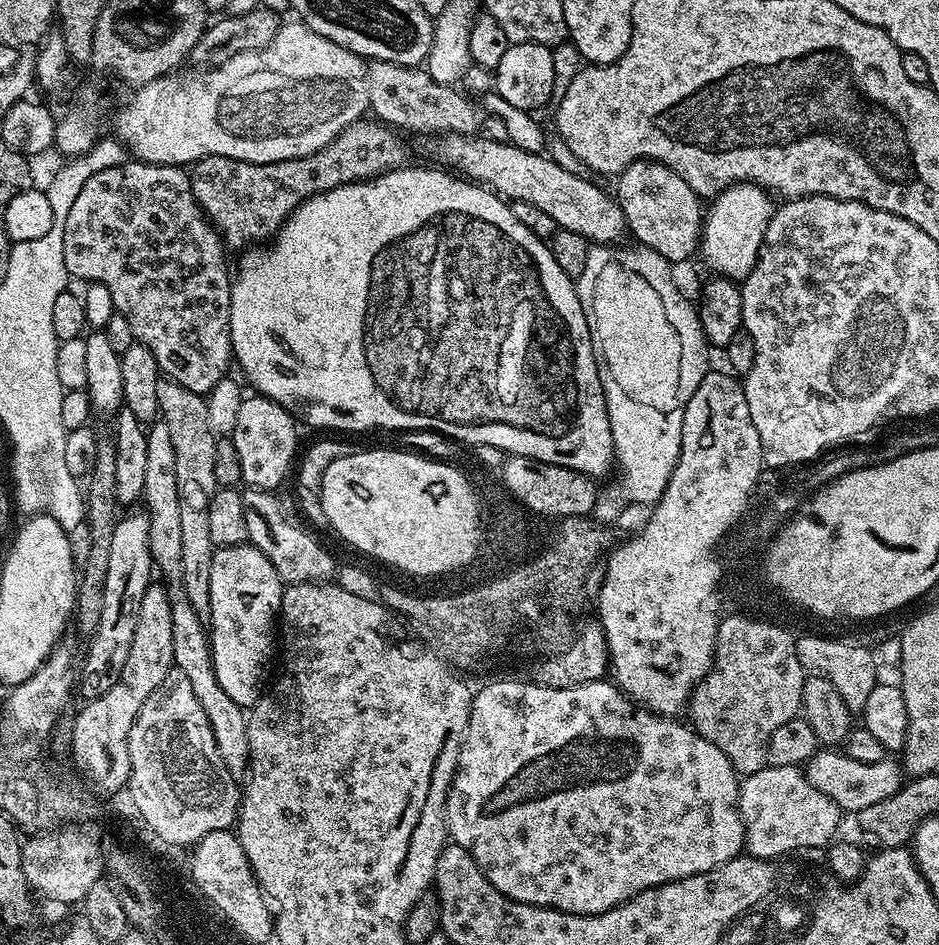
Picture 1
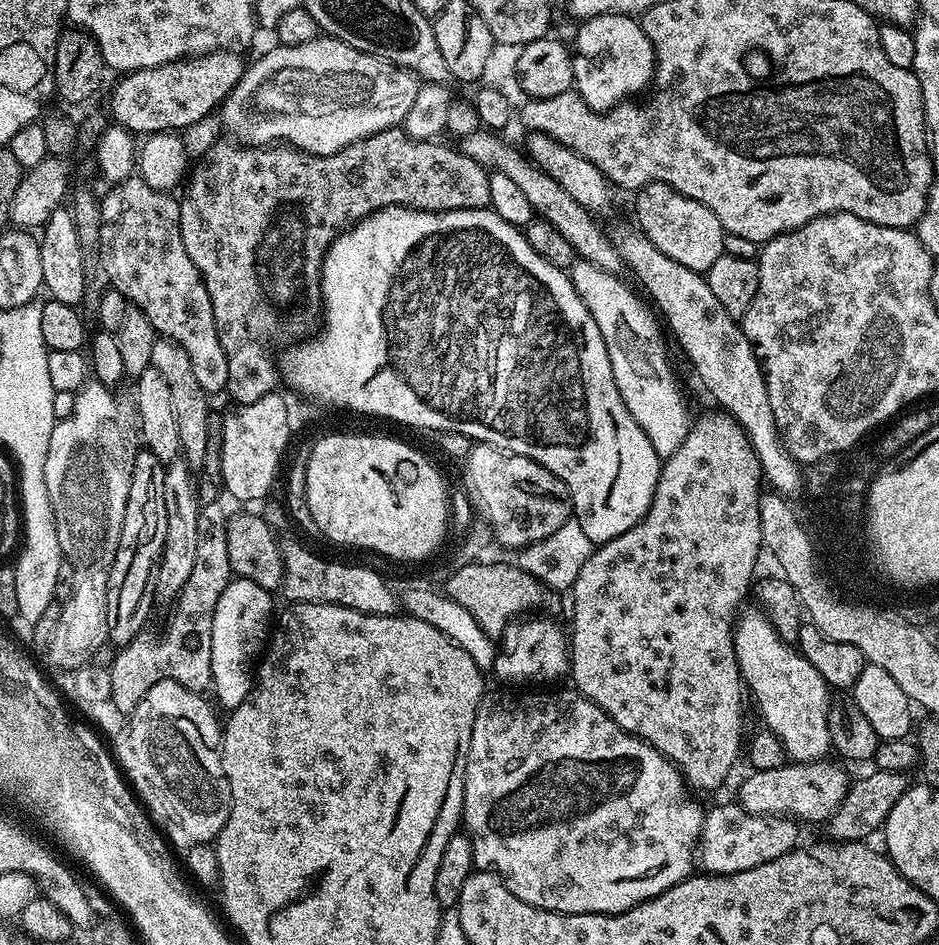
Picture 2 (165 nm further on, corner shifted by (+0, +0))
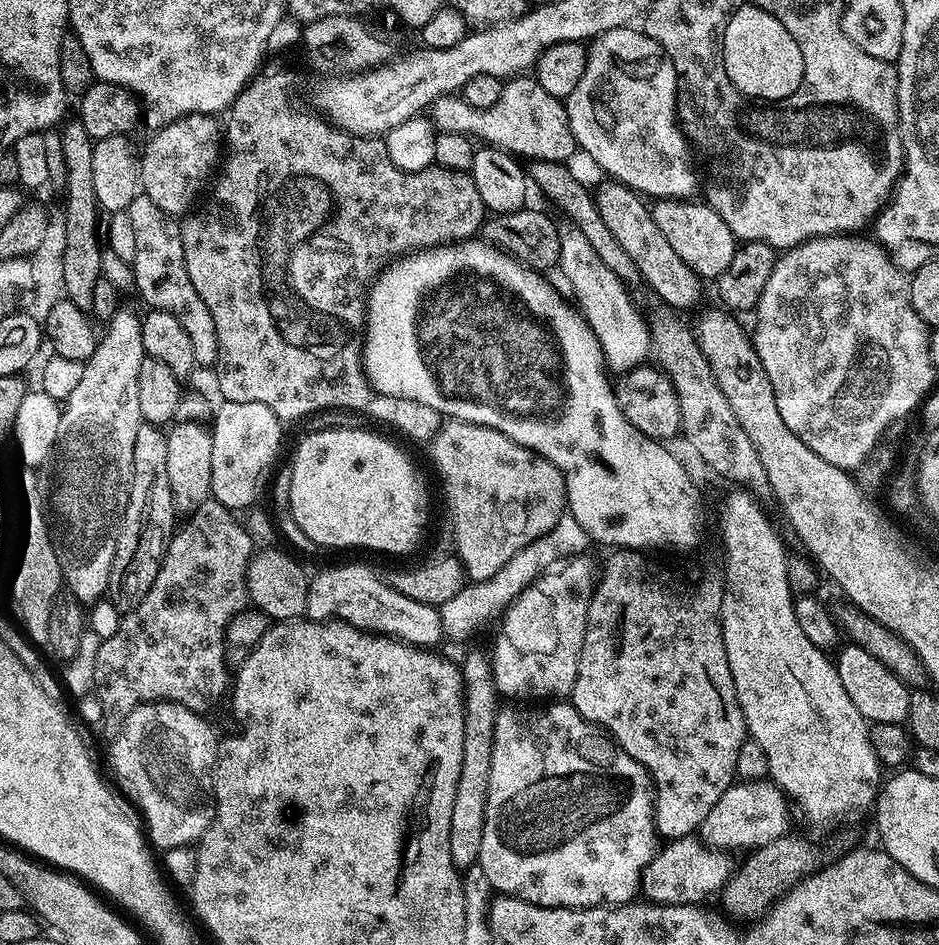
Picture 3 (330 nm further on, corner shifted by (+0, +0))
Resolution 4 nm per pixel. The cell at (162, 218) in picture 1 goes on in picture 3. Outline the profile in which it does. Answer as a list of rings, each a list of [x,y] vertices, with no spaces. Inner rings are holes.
[[[137,194],[130,202],[126,217],[132,227],[132,256],[130,263],[135,280],[135,291],[140,291],[142,299],[148,303],[149,309],[158,312],[169,312],[182,322],[182,330],[186,330],[191,344],[194,346],[194,358],[202,369],[211,369],[218,358],[218,330],[214,330],[214,318],[206,302],[202,302],[198,290],[194,290],[194,282],[190,282],[190,274],[186,274],[186,258],[182,254],[182,234],[180,224],[145,194]]]

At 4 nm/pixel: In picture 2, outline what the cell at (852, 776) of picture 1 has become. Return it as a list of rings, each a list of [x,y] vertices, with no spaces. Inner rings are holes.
[[[785,762],[774,770],[749,771],[749,776],[740,784],[738,803],[752,815],[795,818],[823,825],[848,793],[850,783],[850,776],[838,765],[828,763]]]

